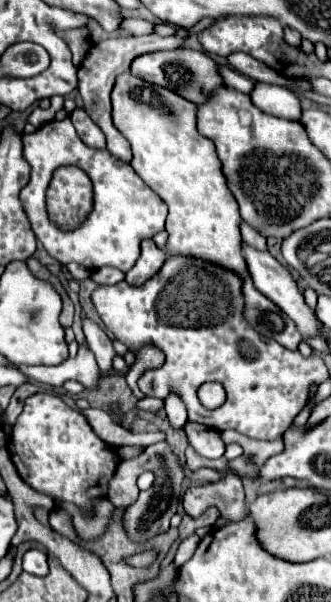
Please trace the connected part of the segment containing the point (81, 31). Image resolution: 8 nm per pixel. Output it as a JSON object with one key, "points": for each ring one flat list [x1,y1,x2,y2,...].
{"points":[[77,28,77,30,65,30,61,32,61,38,67,42,71,54,73,54,73,64,79,68,87,50,91,48,89,40,89,30,87,28]]}

